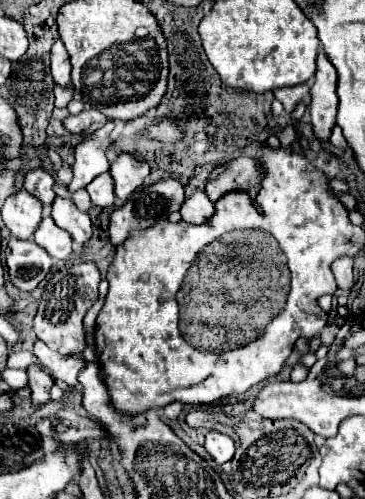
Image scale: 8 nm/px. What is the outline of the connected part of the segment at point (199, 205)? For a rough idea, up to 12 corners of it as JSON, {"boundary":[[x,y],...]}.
{"boundary":[[205,191],[185,199],[181,217],[201,225],[215,213]]}

